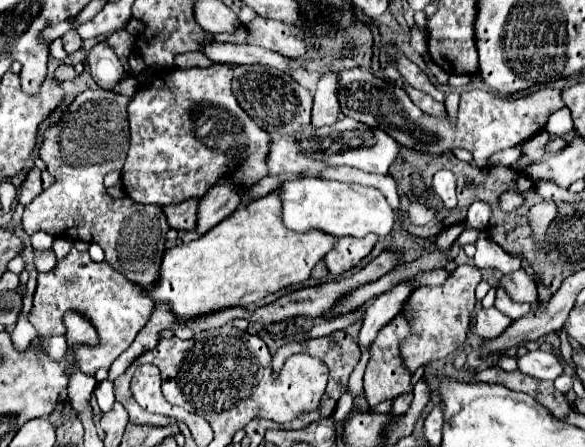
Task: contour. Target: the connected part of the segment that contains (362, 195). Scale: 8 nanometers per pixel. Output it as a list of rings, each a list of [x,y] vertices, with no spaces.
[[[297,178],[281,182],[275,192],[283,204],[283,224],[295,232],[321,228],[321,232],[327,232],[335,238],[365,236],[369,232],[377,236],[387,236],[395,224],[395,212],[387,204],[385,196],[369,186],[343,184],[321,178]]]

